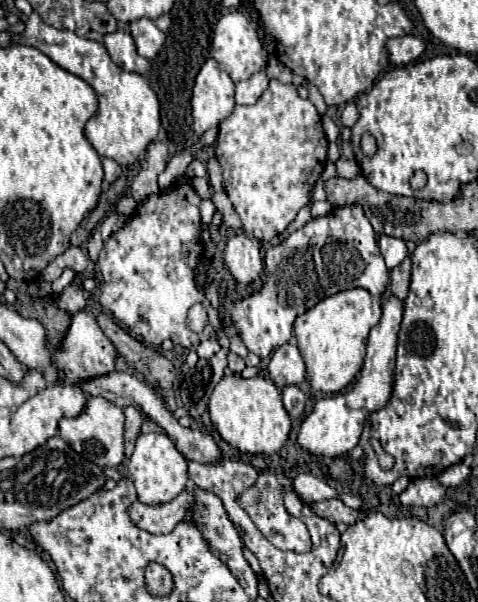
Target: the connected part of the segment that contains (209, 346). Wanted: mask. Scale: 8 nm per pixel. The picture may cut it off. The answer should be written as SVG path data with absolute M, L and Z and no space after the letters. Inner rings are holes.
M202 340L198 344L198 356L200 358L212 358L212 354L216 354L216 350L220 350L220 344L218 340Z

